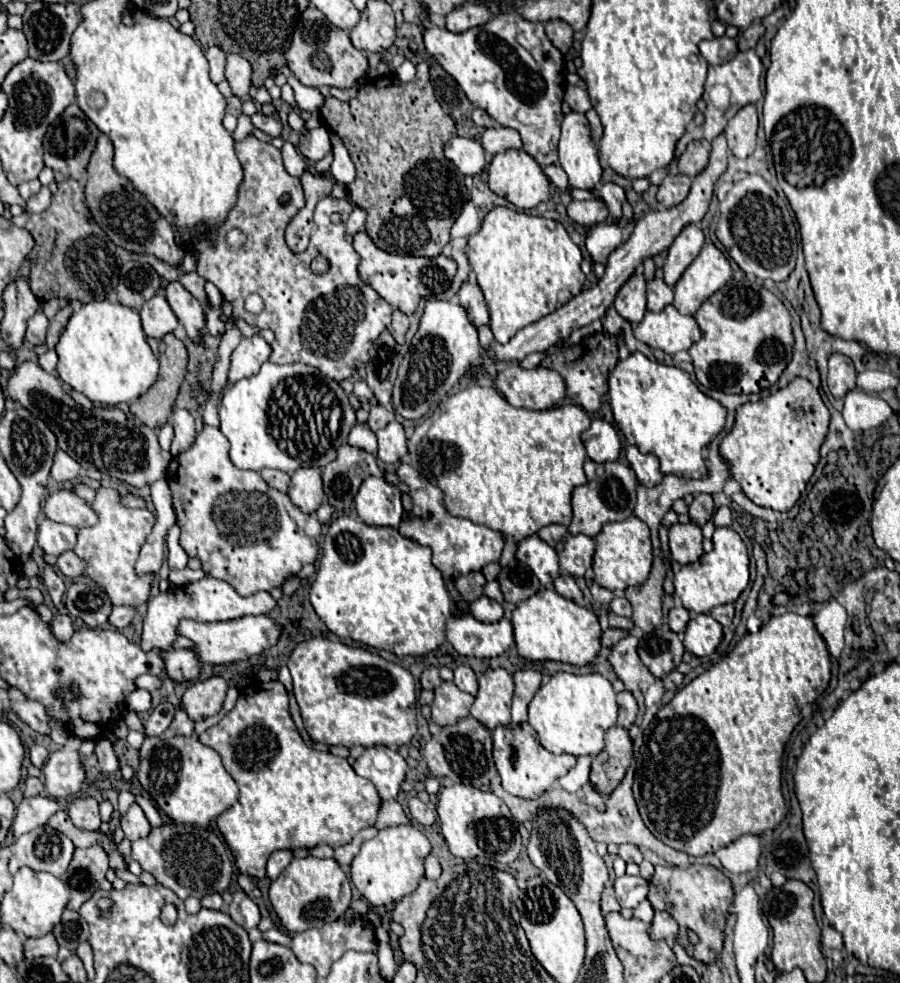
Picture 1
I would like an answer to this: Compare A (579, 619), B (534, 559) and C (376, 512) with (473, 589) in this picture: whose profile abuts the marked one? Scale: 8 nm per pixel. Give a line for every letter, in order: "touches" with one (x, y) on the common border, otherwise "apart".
A: apart
B: apart
C: apart

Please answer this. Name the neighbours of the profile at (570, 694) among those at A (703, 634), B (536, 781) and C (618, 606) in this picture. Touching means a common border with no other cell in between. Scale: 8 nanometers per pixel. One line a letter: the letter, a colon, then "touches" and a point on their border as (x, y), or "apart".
A: apart
B: touches (545, 747)
C: apart

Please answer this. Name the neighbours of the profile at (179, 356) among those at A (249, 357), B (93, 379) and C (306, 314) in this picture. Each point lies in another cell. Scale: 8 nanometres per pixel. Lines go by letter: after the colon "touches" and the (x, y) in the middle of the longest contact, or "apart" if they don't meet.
A: apart
B: touches (157, 374)
C: apart

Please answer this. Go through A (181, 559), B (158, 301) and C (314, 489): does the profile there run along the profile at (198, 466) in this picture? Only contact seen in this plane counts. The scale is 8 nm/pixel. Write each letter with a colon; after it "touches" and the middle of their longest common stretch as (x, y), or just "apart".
A: touches (179, 540)
B: apart
C: touches (297, 505)

